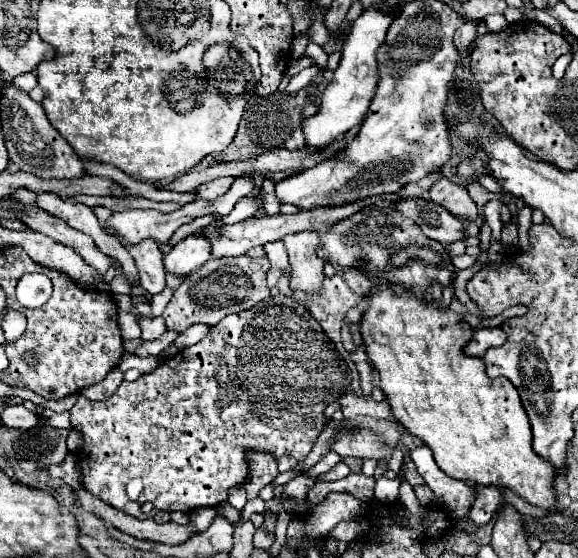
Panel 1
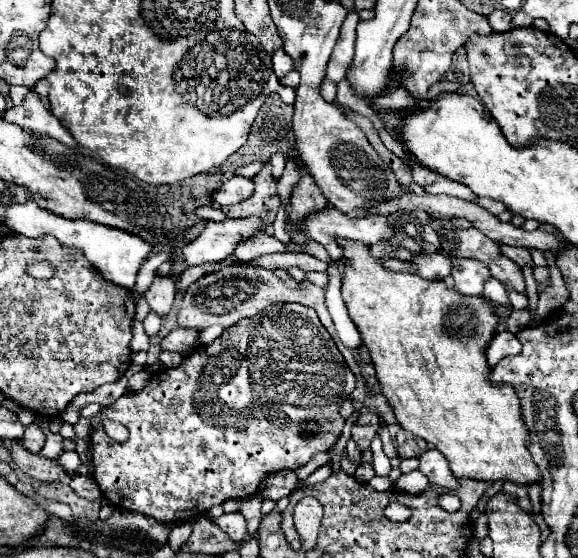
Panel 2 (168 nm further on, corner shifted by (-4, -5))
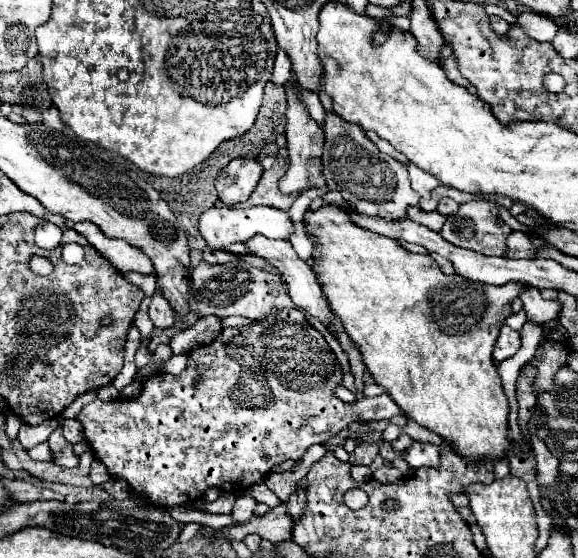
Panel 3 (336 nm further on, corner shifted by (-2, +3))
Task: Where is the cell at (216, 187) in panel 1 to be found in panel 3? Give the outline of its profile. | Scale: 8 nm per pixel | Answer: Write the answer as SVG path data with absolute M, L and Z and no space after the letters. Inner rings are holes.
M234 158L230 160L216 176L214 186L218 192L218 198L224 204L240 204L246 202L256 188L260 176L262 176L262 166L254 158Z

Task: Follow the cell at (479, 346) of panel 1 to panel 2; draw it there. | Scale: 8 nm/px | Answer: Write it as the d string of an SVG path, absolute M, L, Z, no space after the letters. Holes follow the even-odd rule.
M498 332L490 344L486 346L486 360L490 364L490 368L494 368L494 364L498 364L504 356L512 356L518 354L522 350L522 344L518 342L518 338L512 332Z

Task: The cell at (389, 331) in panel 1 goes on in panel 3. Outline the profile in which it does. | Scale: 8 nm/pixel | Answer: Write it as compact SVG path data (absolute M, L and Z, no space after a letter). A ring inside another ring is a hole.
M326 204L316 212L308 210L304 222L318 240L312 250L312 270L318 276L318 284L322 286L332 312L340 318L346 334L362 352L366 368L408 418L440 434L454 450L462 452L462 456L470 456L470 460L498 460L506 456L510 450L506 426L508 398L502 390L492 348L504 320L512 314L512 300L522 294L526 284L488 286L474 284L458 274L446 276L430 254L412 254L394 238L356 226L346 212L346 208ZM436 306L442 306L442 316L434 312Z

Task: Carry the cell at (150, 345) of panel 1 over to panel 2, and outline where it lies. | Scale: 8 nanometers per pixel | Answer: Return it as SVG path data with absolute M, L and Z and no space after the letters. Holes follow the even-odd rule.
M176 328L160 342L160 348L162 350L172 350L172 352L178 352L178 354L190 354L198 346L196 340L198 340L198 330Z

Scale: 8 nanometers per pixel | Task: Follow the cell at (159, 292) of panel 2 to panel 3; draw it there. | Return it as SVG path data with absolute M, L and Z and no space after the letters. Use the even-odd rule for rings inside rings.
M156 292L152 296L152 304L150 304L148 314L150 314L150 320L156 328L170 328L174 324L174 310L166 302L166 298L160 296L160 292Z

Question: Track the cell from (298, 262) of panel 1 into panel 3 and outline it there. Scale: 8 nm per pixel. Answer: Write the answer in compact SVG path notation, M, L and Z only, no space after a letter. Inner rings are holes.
M294 78L286 82L286 98L288 98L288 110L286 110L286 140L288 140L288 162L290 168L288 172L280 178L280 192L292 194L292 192L302 192L312 186L326 186L324 174L322 174L322 128L310 118L304 102L296 96L298 84Z

